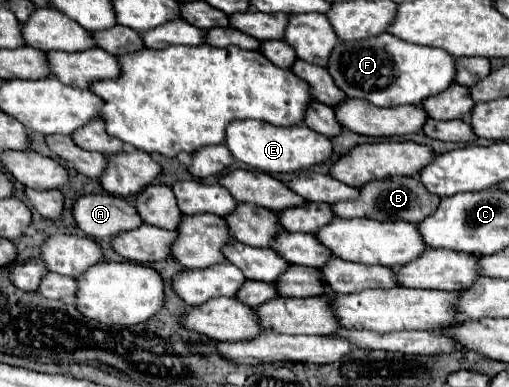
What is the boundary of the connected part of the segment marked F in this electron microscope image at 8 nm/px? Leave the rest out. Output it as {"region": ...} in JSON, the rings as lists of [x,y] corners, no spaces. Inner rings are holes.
{"region":[[[383,32],[381,36],[369,36],[365,40],[339,42],[331,50],[325,70],[347,98],[365,98],[375,106],[399,106],[419,104],[453,84],[455,60],[439,48],[403,42]]]}

